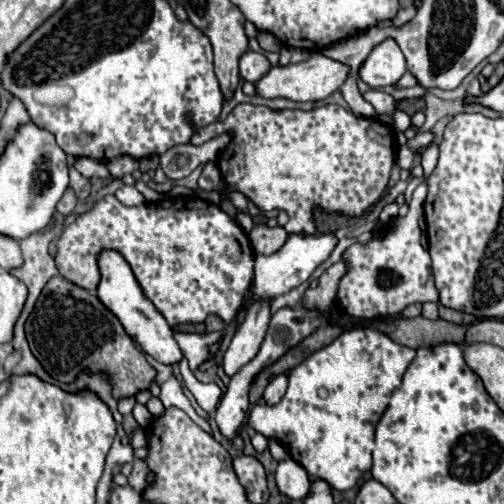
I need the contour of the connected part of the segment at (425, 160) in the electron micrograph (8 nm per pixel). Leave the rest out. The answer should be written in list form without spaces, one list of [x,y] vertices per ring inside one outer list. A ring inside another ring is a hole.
[[[428,146],[422,154],[422,166],[424,166],[424,176],[430,176],[432,174],[432,168],[436,166],[436,160],[438,160],[438,146]]]

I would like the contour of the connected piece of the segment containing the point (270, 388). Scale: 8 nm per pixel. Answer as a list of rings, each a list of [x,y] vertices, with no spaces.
[[[278,374],[270,380],[270,384],[266,386],[264,390],[264,400],[266,404],[278,404],[286,392],[286,386],[288,386],[288,378],[286,374]]]

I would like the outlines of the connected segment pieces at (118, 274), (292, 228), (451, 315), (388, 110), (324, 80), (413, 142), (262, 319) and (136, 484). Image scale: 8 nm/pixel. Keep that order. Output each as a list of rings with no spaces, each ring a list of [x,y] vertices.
[[[104,252],[104,256],[100,256],[100,272],[102,282],[98,288],[98,298],[110,312],[114,312],[114,316],[122,322],[124,330],[130,336],[134,336],[140,342],[140,346],[158,362],[168,366],[180,364],[182,350],[176,344],[168,322],[164,320],[164,316],[160,316],[160,312],[156,312],[156,308],[152,308],[152,302],[144,296],[144,292],[140,292],[140,286],[136,284],[136,278],[132,276],[132,268],[128,268],[128,262],[118,252]]]
[[[238,104],[224,122],[214,122],[214,124],[210,124],[210,126],[206,126],[206,128],[198,128],[198,130],[194,132],[190,144],[196,144],[196,146],[198,146],[198,144],[204,144],[204,142],[208,142],[208,140],[212,140],[212,138],[216,138],[216,136],[220,136],[220,134],[224,134],[224,132],[228,132],[228,134],[232,136],[232,144],[226,146],[226,150],[224,150],[224,152],[220,154],[220,158],[218,158],[218,168],[222,170],[224,184],[226,184],[228,188],[234,188],[234,190],[240,190],[242,194],[246,194],[246,198],[250,198],[250,200],[252,200],[258,208],[262,208],[262,210],[276,210],[276,208],[278,208],[278,210],[286,210],[288,216],[290,216],[290,220],[288,220],[288,224],[286,224],[288,234],[292,234],[292,232],[316,232],[314,222],[312,222],[312,208],[314,208],[314,206],[320,206],[320,208],[324,208],[324,210],[328,210],[328,212],[340,212],[340,214],[346,214],[346,216],[360,216],[360,214],[362,214],[366,208],[370,208],[370,206],[382,196],[382,192],[386,190],[388,180],[390,180],[390,170],[392,170],[394,160],[396,160],[396,158],[394,158],[394,156],[396,156],[396,142],[394,142],[394,134],[392,134],[392,130],[390,130],[390,126],[382,124],[378,118],[354,116],[352,112],[344,110],[344,108],[338,106],[338,104],[318,106],[318,108],[312,108],[312,110],[308,110],[308,112],[304,112],[304,110],[274,112],[274,110],[266,108],[266,106]]]
[[[440,306],[440,318],[448,320],[448,322],[454,322],[454,324],[462,324],[464,322],[464,312],[458,312],[458,310]]]
[[[370,90],[370,92],[366,92],[364,94],[364,98],[374,106],[374,110],[376,110],[376,114],[388,114],[388,116],[392,116],[394,114],[394,100],[392,100],[392,96],[390,94],[386,94],[386,92],[378,92],[378,90]]]
[[[312,52],[304,62],[298,64],[290,64],[290,66],[272,66],[272,70],[256,84],[256,90],[260,96],[264,98],[288,98],[288,100],[296,100],[296,102],[316,102],[316,100],[324,100],[330,94],[334,94],[336,90],[340,90],[340,86],[346,82],[346,78],[350,76],[350,66],[336,62],[328,56],[324,56],[322,52]]]
[[[418,132],[414,138],[410,138],[408,142],[406,142],[406,146],[410,148],[410,150],[424,150],[430,142],[432,142],[432,132]]]
[[[254,300],[248,306],[242,324],[238,326],[228,350],[224,352],[224,370],[228,376],[234,376],[258,354],[270,324],[270,302],[272,300]]]
[[[134,460],[134,470],[128,476],[128,482],[136,492],[142,492],[148,486],[146,476],[148,476],[148,468],[144,468],[144,462],[142,460]]]

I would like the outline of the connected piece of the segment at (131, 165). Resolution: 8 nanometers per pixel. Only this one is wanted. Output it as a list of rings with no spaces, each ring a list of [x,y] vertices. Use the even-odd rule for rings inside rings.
[[[118,156],[116,160],[108,162],[108,170],[110,170],[110,174],[116,176],[116,178],[120,178],[120,176],[124,176],[124,174],[130,174],[130,172],[134,172],[136,168],[138,168],[138,162],[136,162],[134,158],[130,158],[130,156]]]

